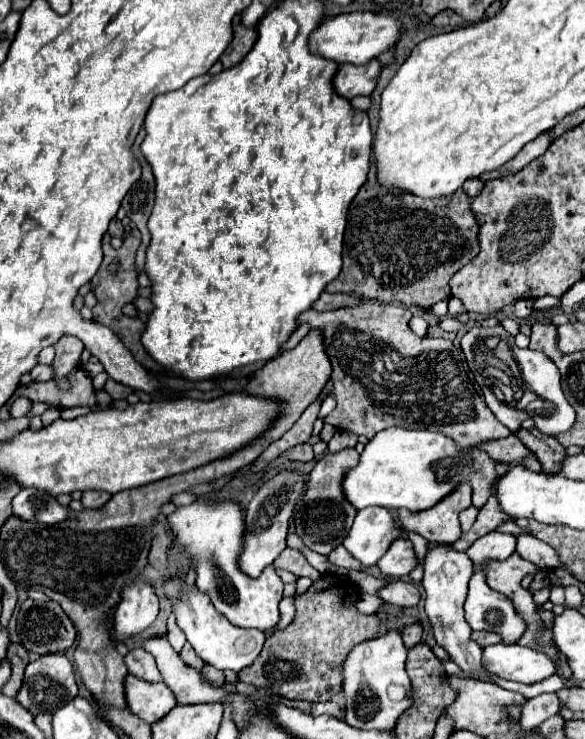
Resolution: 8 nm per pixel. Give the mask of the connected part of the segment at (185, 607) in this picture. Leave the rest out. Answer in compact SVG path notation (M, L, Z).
M180 577L168 579L164 583L164 593L172 603L172 611L176 615L178 627L184 631L186 639L192 643L194 651L202 660L218 669L234 669L234 673L254 663L266 641L264 631L234 627L224 615L216 611L208 593L202 593L200 589L196 589L196 585L186 585L184 579Z

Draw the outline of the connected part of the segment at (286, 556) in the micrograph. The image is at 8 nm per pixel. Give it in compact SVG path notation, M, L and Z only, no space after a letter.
M286 547L280 557L274 561L274 565L278 569L286 569L290 573L294 573L296 577L310 577L312 581L320 577L320 573L306 561L306 557L298 551L298 549L290 549Z

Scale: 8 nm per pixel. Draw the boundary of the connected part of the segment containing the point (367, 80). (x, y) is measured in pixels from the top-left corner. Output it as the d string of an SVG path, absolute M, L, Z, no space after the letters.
M374 59L366 65L340 65L336 73L334 87L338 95L342 97L358 97L358 95L370 95L376 89L378 77L384 69L384 63Z

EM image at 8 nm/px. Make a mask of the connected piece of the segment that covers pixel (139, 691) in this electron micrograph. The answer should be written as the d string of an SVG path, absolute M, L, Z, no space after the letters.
M132 675L126 677L126 701L128 709L146 723L160 721L178 703L174 693L164 683L148 683Z

